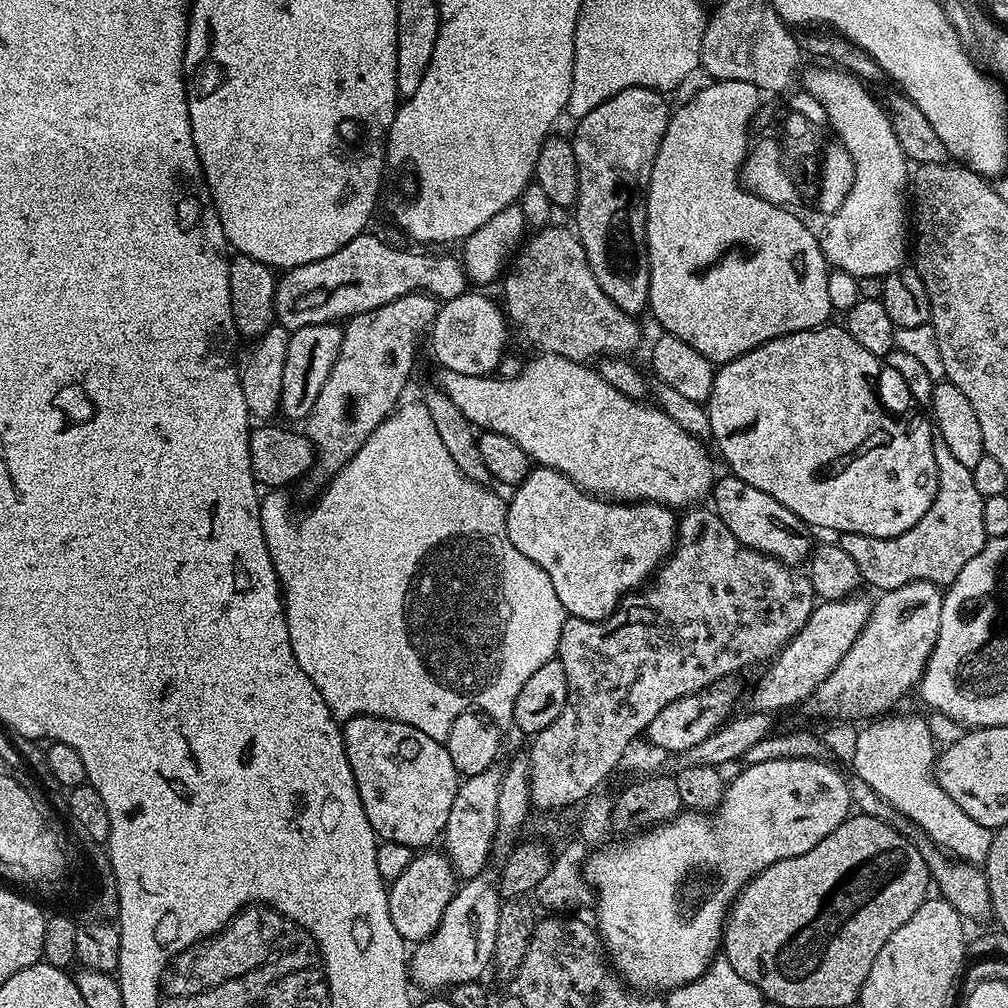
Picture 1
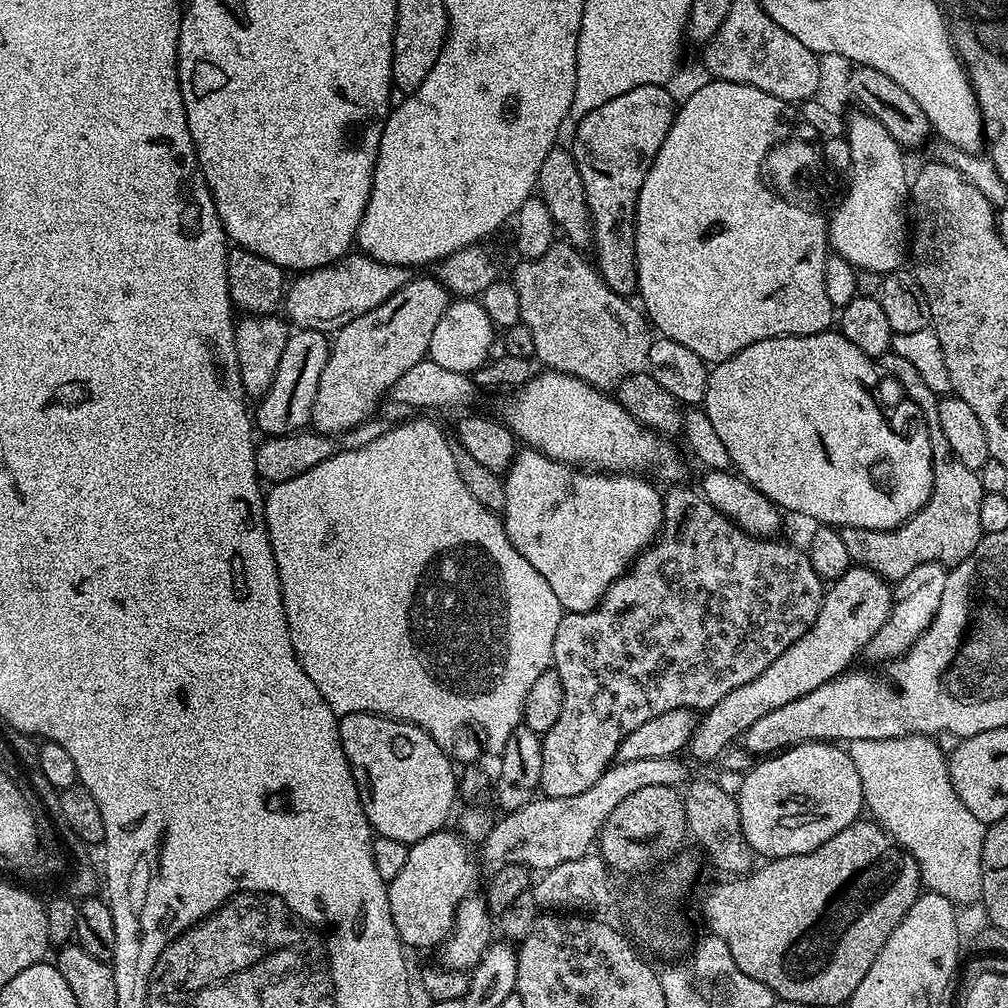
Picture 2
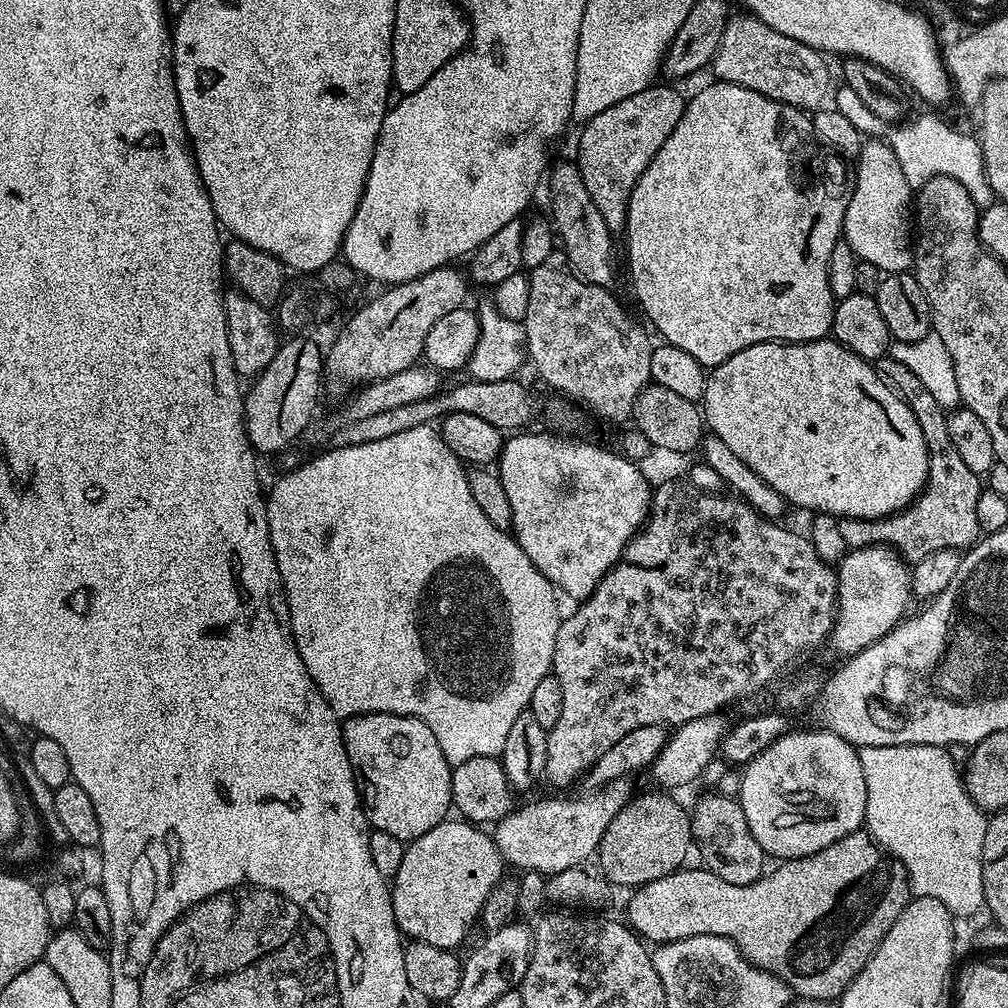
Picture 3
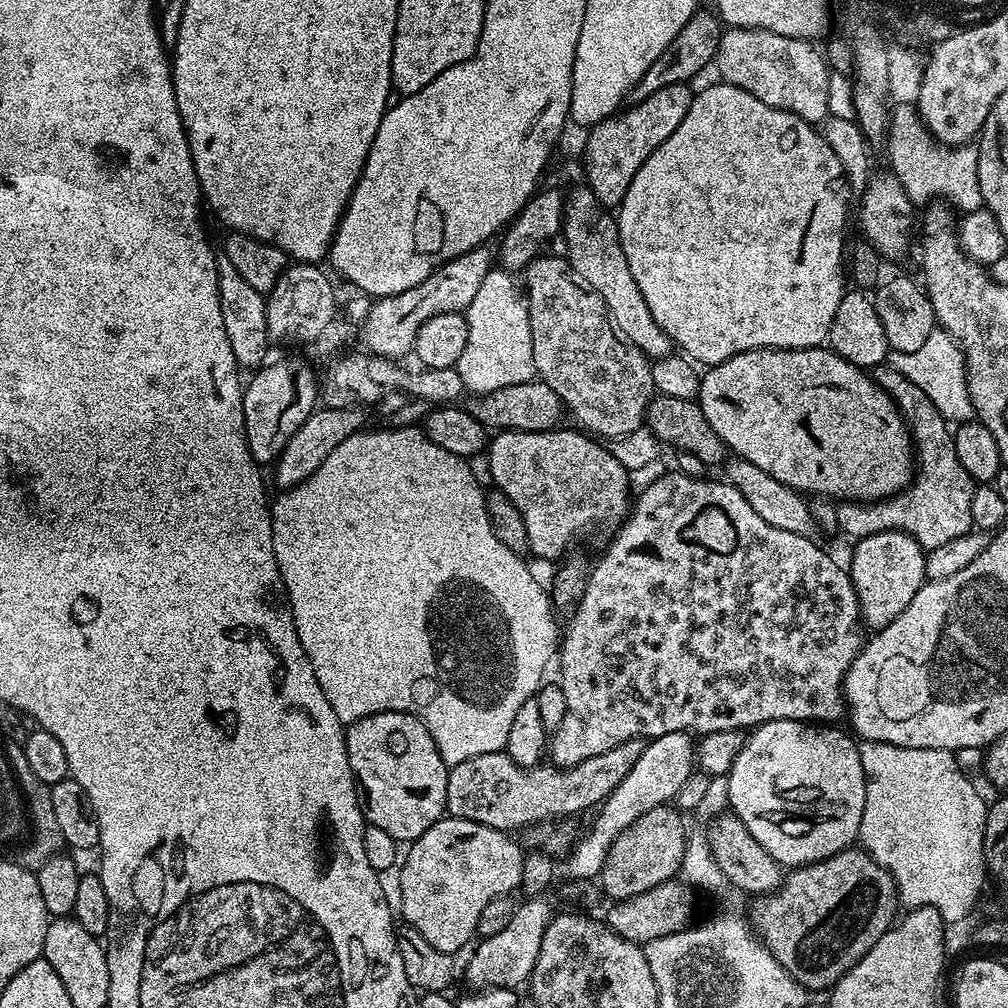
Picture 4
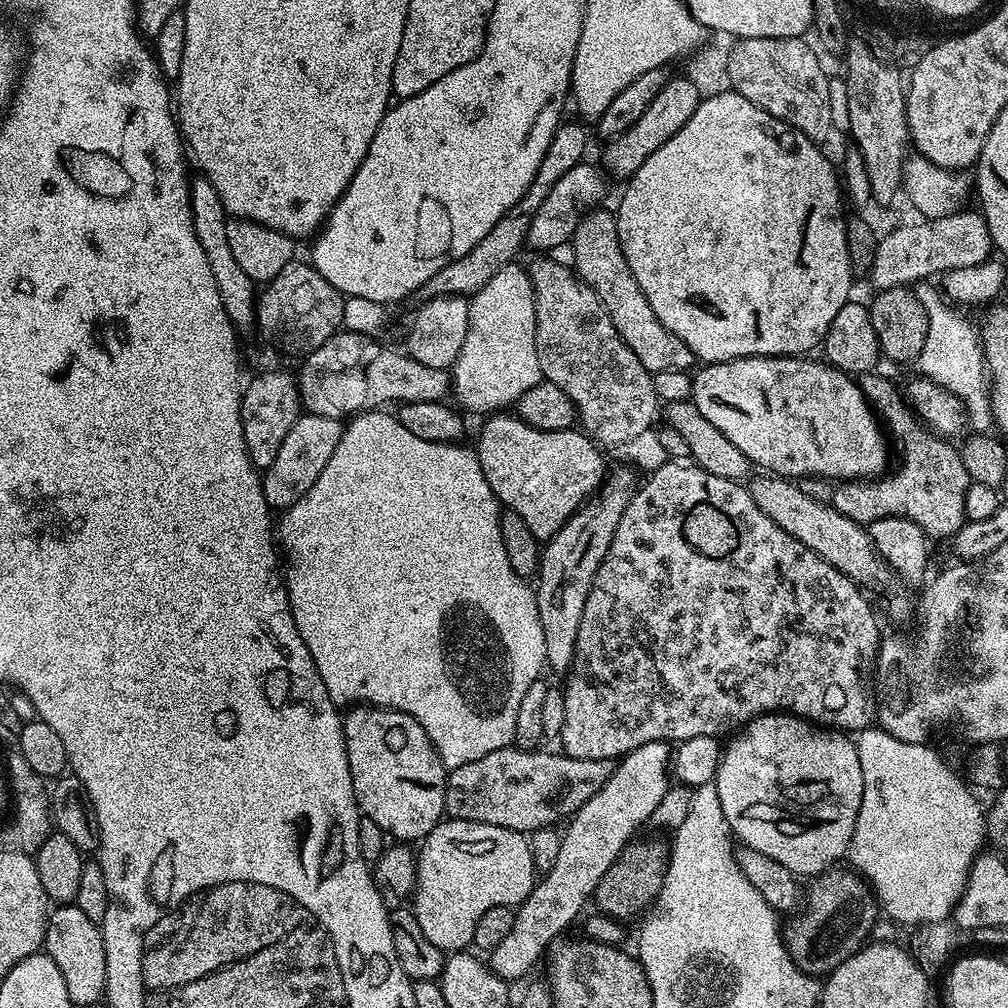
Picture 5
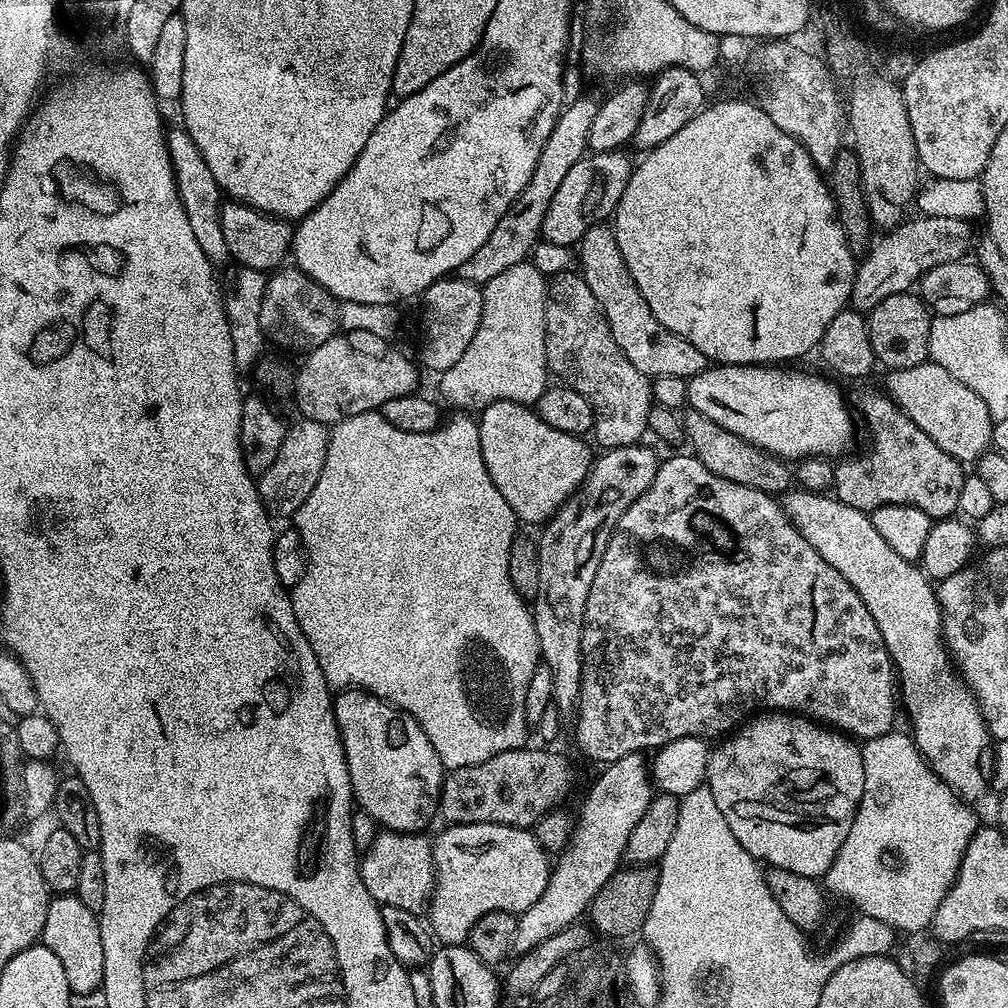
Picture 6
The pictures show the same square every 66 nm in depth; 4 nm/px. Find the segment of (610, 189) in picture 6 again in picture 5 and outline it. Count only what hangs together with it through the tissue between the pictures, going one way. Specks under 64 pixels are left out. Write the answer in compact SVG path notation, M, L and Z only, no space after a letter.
M581 162L566 170L558 182L554 182L550 194L542 198L542 206L534 214L534 222L530 222L530 230L526 241L527 247L533 248L536 254L550 254L554 246L562 246L569 243L578 226L578 222L584 216L584 213L595 209L596 204L604 196L604 180L606 176L599 167L596 168L589 162Z

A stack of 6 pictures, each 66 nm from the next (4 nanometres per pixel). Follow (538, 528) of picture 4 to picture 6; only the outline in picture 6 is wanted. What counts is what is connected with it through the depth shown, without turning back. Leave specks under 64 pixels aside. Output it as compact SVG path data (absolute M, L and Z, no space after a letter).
M496 401L479 413L480 445L482 446L482 462L486 462L486 470L498 486L498 494L510 502L510 510L514 510L517 521L528 524L545 525L558 509L579 490L588 470L592 467L593 457L588 457L588 448L579 435L564 433L548 426L540 420L536 410L527 404L516 404L513 401Z

